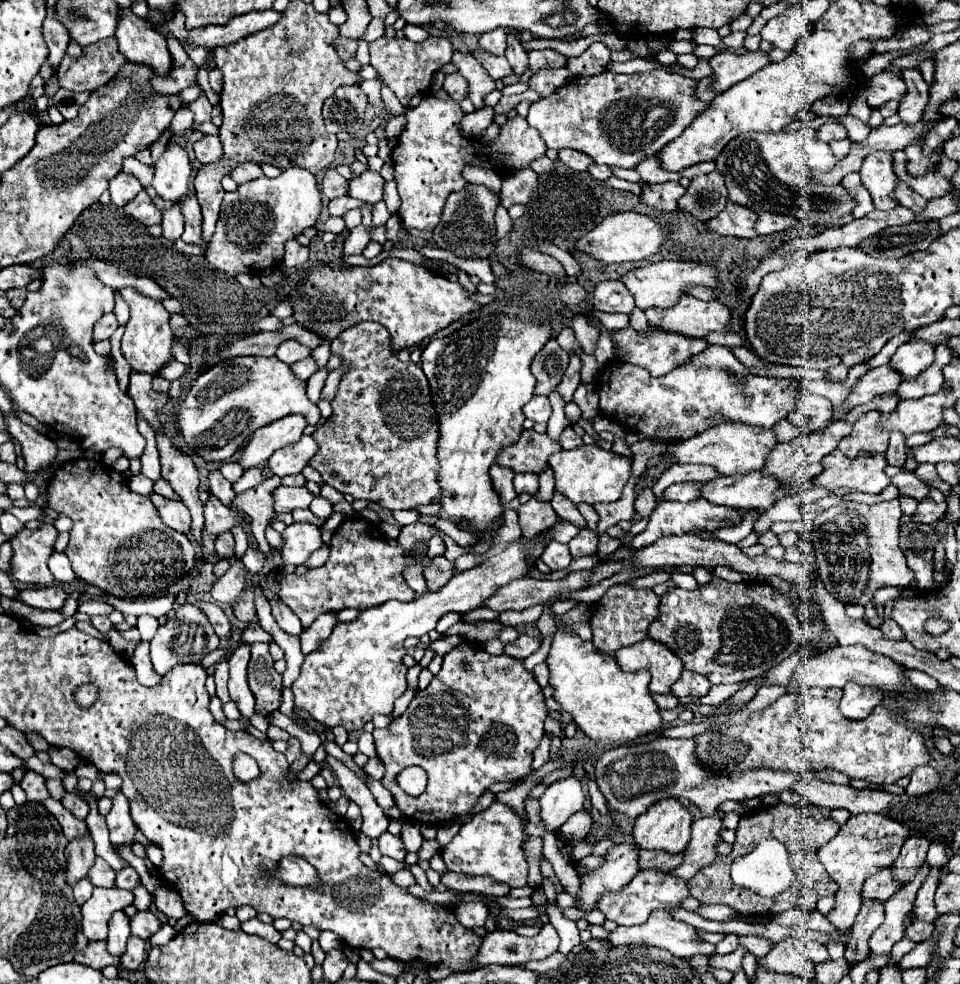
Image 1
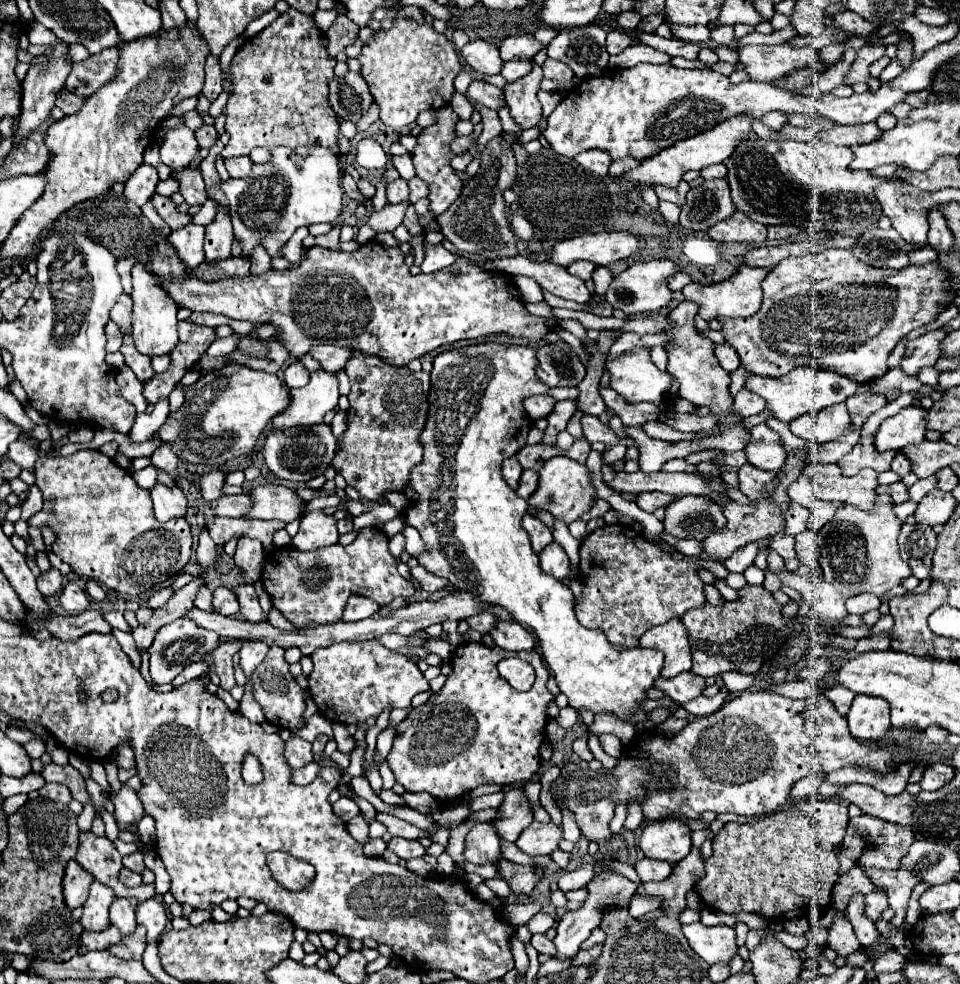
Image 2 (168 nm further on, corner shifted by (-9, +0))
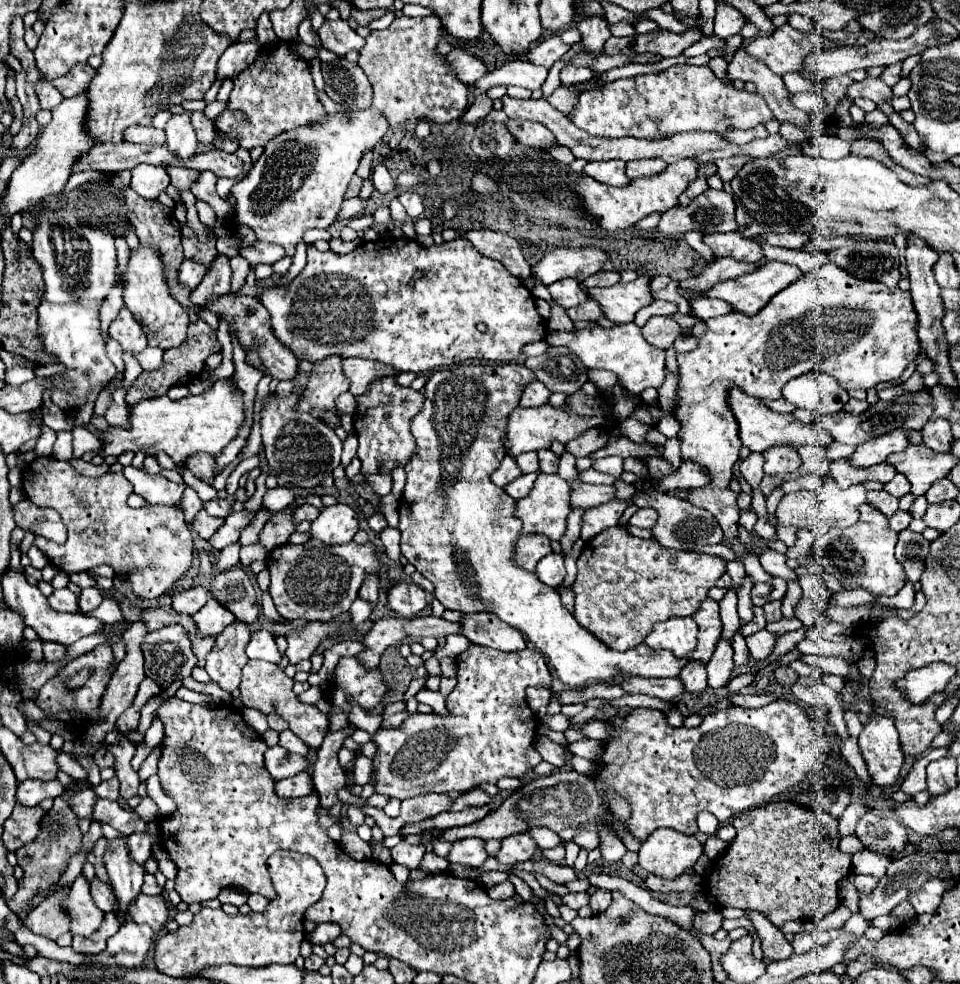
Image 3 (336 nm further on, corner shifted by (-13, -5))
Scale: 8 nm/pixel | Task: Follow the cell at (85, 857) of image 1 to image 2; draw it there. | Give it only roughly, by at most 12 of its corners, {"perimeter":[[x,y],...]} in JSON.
{"perimeter":[[78,861],[64,871],[70,909],[84,905],[94,877]]}

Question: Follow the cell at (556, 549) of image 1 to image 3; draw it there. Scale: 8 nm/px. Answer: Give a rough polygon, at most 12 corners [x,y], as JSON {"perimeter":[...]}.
{"perimeter":[[548,554],[536,566],[536,576],[556,588],[564,576],[564,556]]}

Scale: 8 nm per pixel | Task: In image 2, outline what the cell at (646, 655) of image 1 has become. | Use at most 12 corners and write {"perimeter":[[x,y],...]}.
{"perimeter":[[680,619],[648,629],[640,647],[664,653],[660,677],[690,669],[690,651]]}

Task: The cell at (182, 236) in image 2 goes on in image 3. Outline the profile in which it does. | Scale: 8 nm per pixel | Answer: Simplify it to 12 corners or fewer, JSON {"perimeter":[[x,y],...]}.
{"perimeter":[[182,262],[178,280],[188,290],[202,282],[206,270],[198,262]]}

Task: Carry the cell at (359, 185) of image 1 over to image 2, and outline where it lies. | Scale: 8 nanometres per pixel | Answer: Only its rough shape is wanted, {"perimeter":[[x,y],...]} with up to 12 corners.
{"perimeter":[[394,179],[386,187],[388,203],[408,199],[408,185],[404,179]]}

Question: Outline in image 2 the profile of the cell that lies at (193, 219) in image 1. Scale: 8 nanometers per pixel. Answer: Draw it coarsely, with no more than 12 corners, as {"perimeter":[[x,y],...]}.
{"perimeter":[[186,169],[176,177],[184,201],[206,203],[206,185],[198,169]]}

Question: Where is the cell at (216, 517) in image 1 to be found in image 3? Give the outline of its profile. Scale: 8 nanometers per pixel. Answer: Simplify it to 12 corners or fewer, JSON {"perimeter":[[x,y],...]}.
{"perimeter":[[194,454],[184,466],[204,482],[214,480],[214,458]]}

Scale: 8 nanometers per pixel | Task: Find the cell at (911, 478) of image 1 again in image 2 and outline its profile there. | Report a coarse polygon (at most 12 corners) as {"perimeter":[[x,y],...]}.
{"perimeter":[[902,481],[880,485],[878,493],[892,495],[896,503],[910,499]]}

